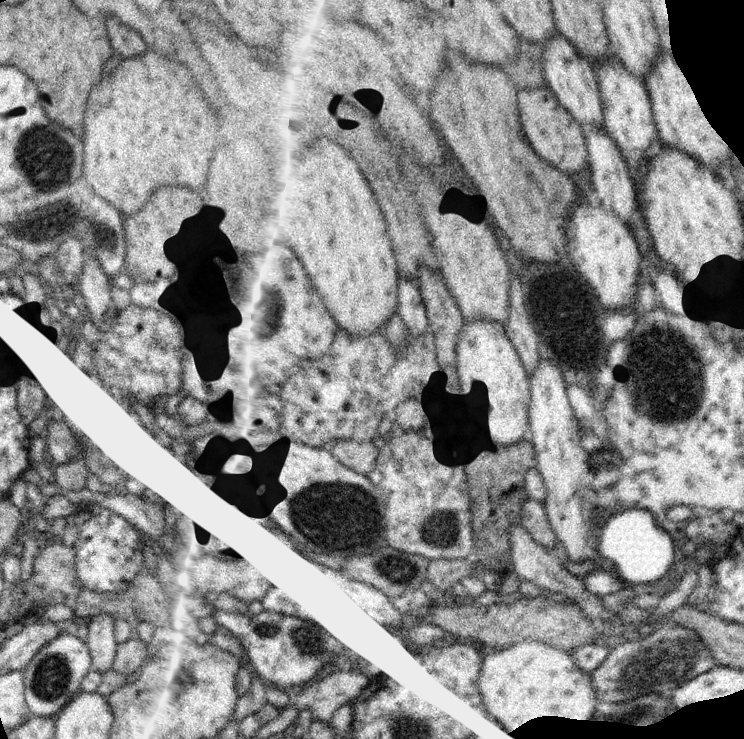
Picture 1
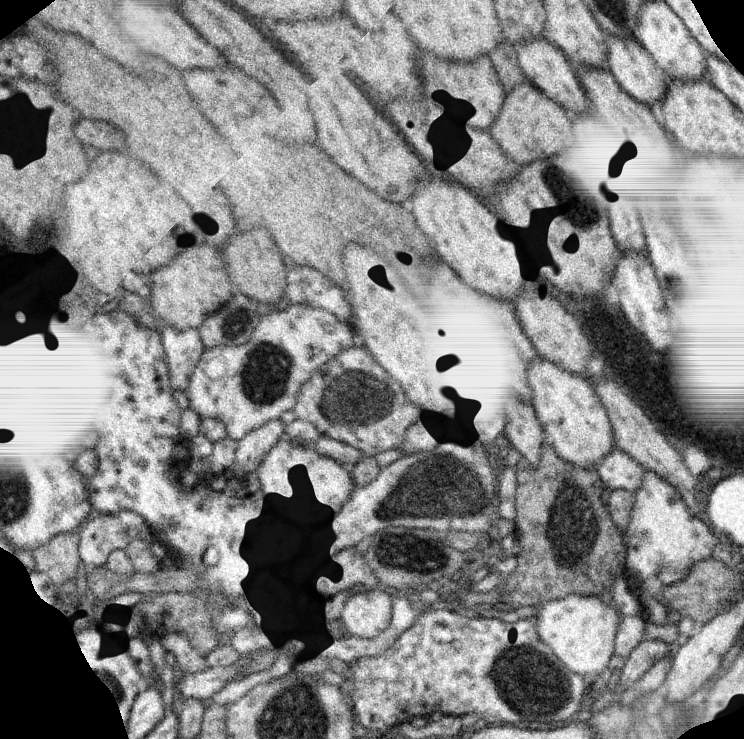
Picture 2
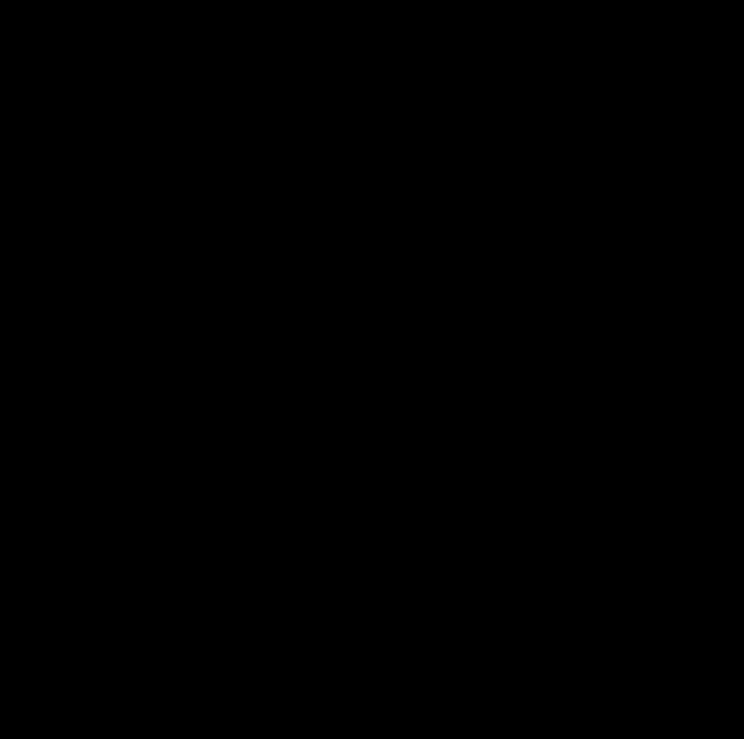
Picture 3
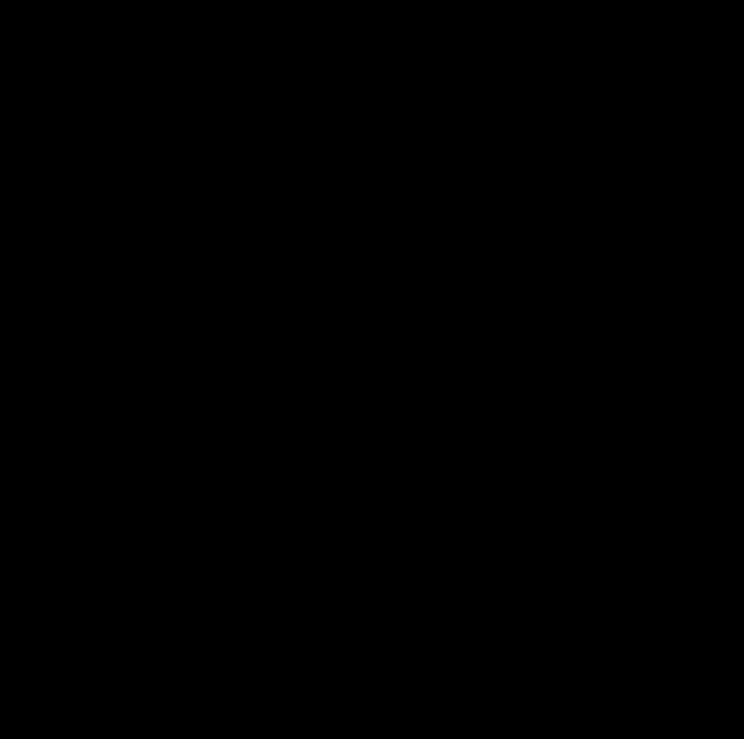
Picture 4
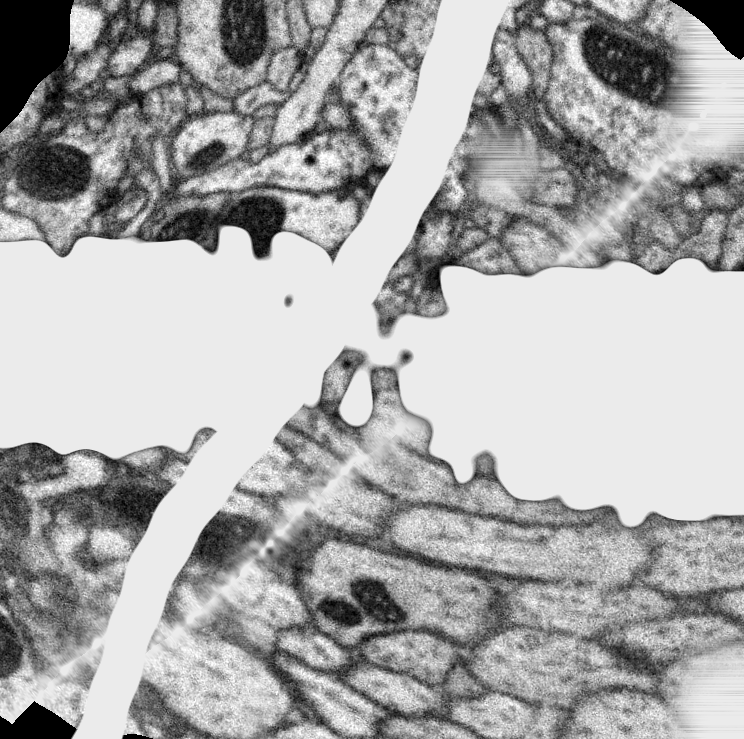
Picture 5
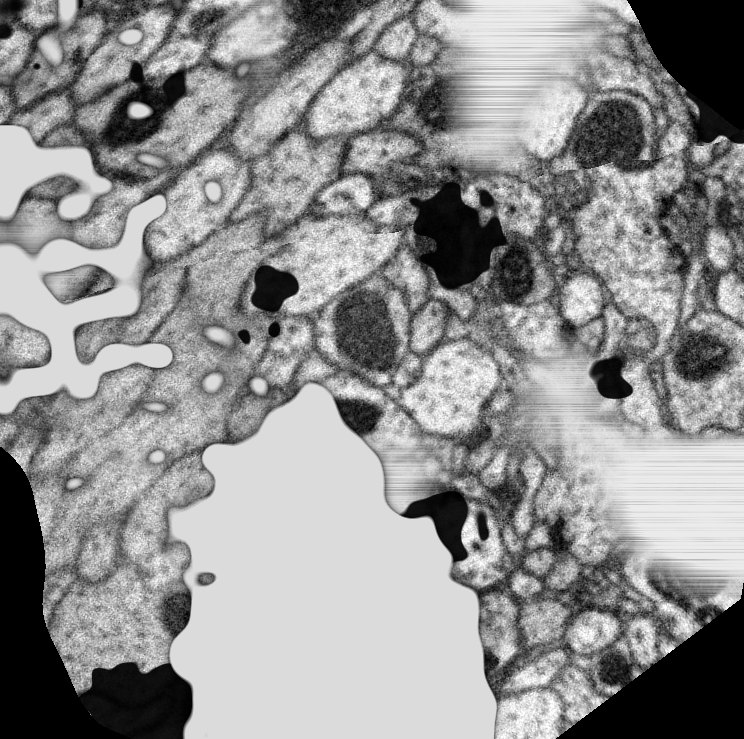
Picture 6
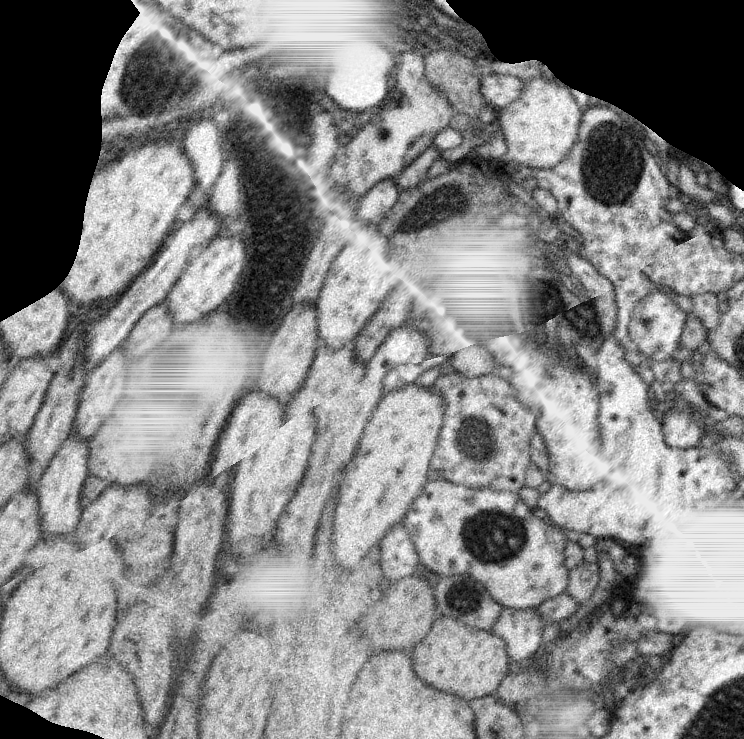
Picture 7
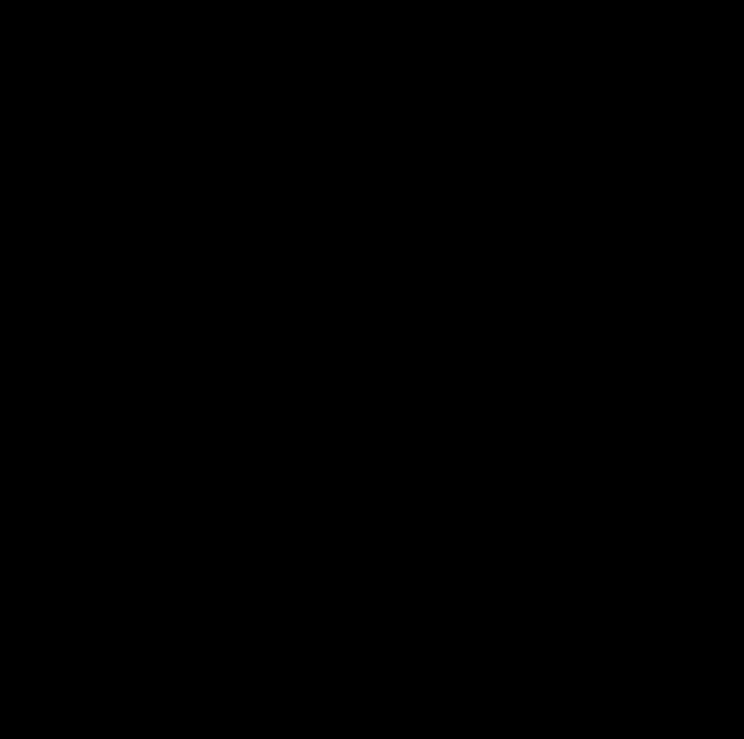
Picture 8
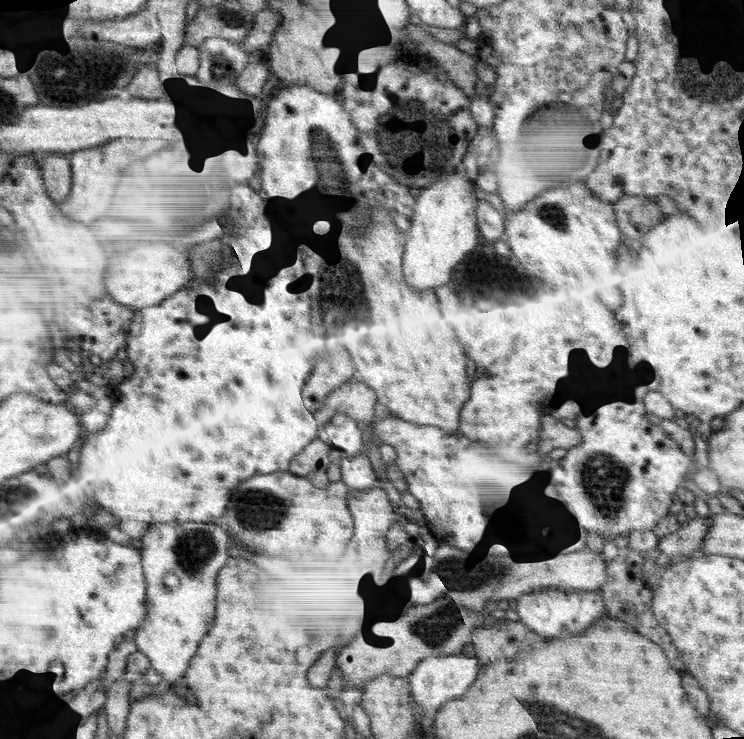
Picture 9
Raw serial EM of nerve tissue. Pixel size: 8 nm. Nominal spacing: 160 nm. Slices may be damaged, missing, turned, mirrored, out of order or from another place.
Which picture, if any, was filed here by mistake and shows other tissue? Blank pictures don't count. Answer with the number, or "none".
9

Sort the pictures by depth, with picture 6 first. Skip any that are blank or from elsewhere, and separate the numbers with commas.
6, 2, 7, 5, 1

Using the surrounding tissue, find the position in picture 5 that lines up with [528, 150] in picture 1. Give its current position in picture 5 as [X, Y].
[420, 627]

